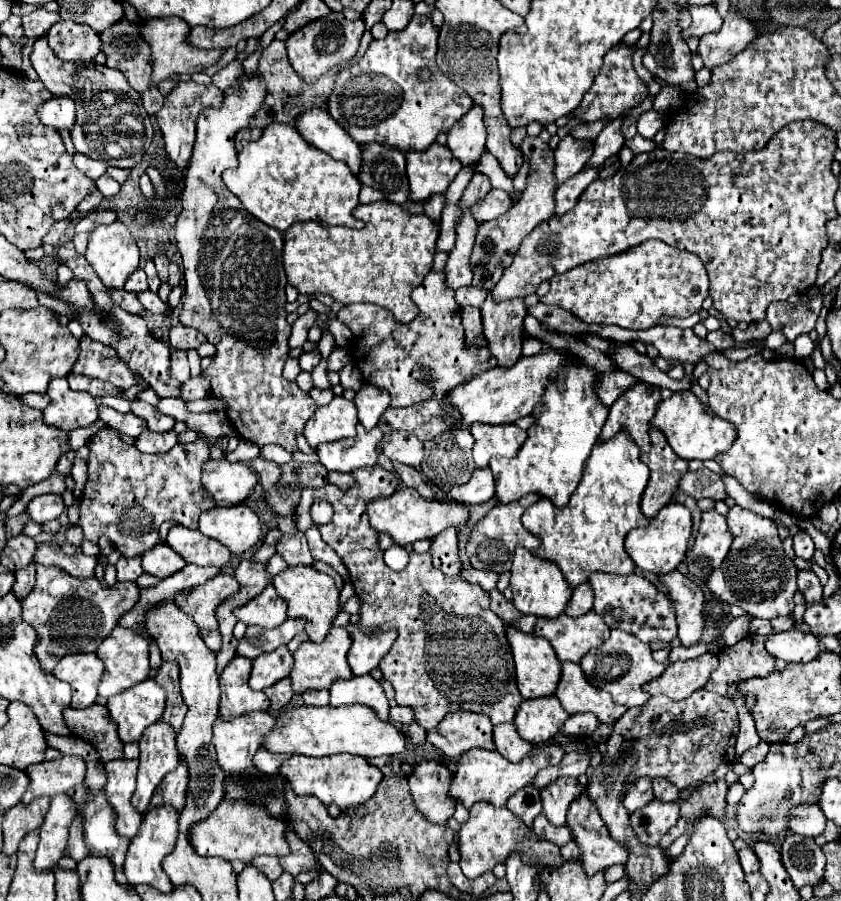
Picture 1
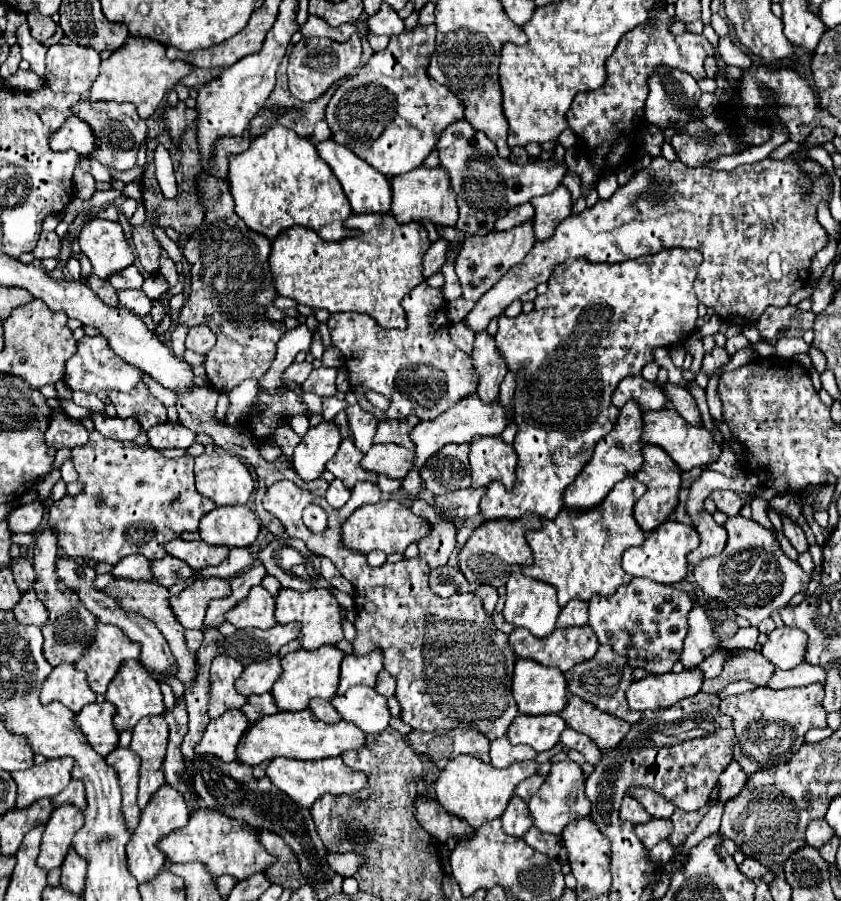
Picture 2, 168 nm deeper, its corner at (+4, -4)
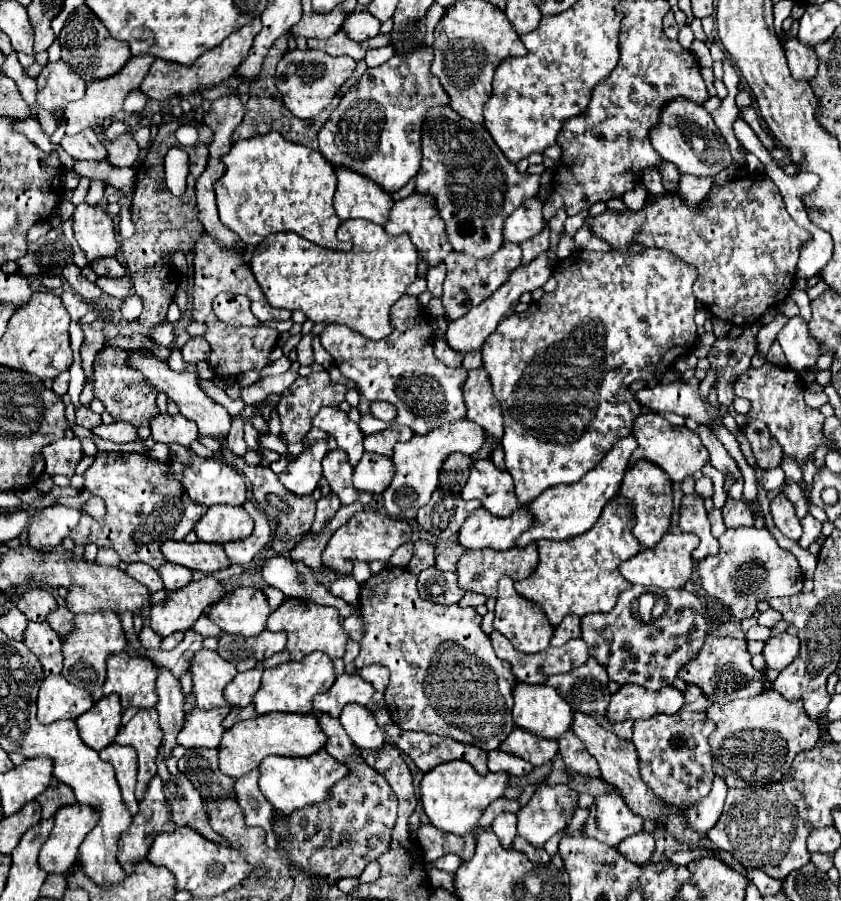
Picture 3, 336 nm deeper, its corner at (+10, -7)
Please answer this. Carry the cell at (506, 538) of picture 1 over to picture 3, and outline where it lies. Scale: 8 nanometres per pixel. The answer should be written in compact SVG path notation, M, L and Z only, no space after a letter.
M529 543L525 551L517 551L517 547L511 547L509 551L489 551L489 549L477 549L477 551L465 551L457 563L457 575L459 585L465 591L483 593L485 597L497 597L497 581L503 575L509 575L513 581L529 577L529 573L535 569L539 557L535 543Z

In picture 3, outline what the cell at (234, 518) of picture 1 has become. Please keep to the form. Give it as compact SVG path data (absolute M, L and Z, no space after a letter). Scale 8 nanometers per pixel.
M217 505L209 507L193 531L199 541L223 545L227 541L247 539L253 531L253 519L243 507Z

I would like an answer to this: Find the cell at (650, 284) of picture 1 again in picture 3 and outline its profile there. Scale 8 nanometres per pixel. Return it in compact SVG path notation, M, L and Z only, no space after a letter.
M573 251L567 259L555 263L553 277L557 281L555 291L531 303L527 311L501 319L497 331L489 335L481 349L483 367L491 377L493 393L503 409L505 433L501 447L505 451L505 467L515 477L519 509L509 519L497 519L497 515L489 515L483 507L471 511L457 537L467 549L491 547L505 551L513 547L513 539L533 521L525 507L541 491L559 483L579 481L603 459L613 443L631 433L641 405L631 397L629 385L637 379L661 381L673 361L689 353L697 339L693 321L695 295L691 291L697 269L677 259L671 251Z

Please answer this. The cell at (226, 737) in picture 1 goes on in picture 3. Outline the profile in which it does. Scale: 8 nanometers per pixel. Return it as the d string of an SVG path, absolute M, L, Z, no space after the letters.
M229 705L211 711L203 711L195 707L189 719L185 721L183 731L177 735L177 743L183 745L185 749L193 749L193 747L217 749L225 731L223 719L227 713L229 713Z

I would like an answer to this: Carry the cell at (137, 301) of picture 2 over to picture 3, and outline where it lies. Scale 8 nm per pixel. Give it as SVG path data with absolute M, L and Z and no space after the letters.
M129 277L121 279L97 279L97 285L103 289L103 293L117 297L117 299L127 299L131 295L131 281Z

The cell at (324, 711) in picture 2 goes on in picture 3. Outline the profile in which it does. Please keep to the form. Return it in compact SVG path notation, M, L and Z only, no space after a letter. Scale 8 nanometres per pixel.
M321 713L319 727L329 737L325 745L327 753L341 763L347 763L351 767L351 775L333 787L329 801L293 811L285 817L285 821L275 821L273 831L291 863L327 877L333 885L345 877L359 877L369 861L375 861L387 851L397 817L397 797L377 771L361 763L355 745L337 717Z

